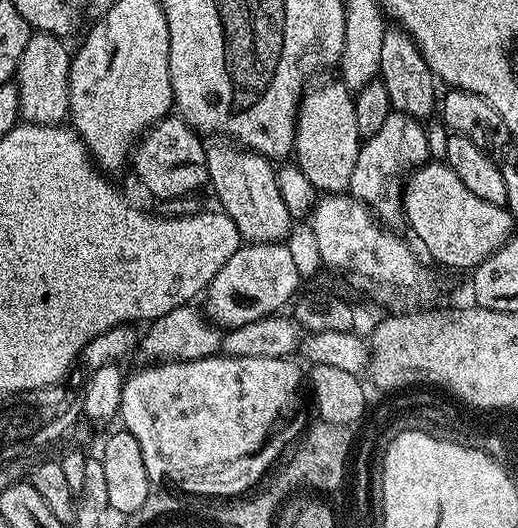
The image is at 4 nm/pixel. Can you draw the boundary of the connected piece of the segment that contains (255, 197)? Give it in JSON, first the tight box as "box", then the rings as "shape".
{"box":[206,141,294,243],"shape":[[[224,141],[213,143],[216,144],[206,150],[210,191],[216,194],[220,202],[217,203],[219,210],[234,221],[241,240],[250,243],[278,243],[287,240],[294,220],[282,201],[282,193],[278,191],[273,160],[263,159],[252,151],[245,151]]]}

